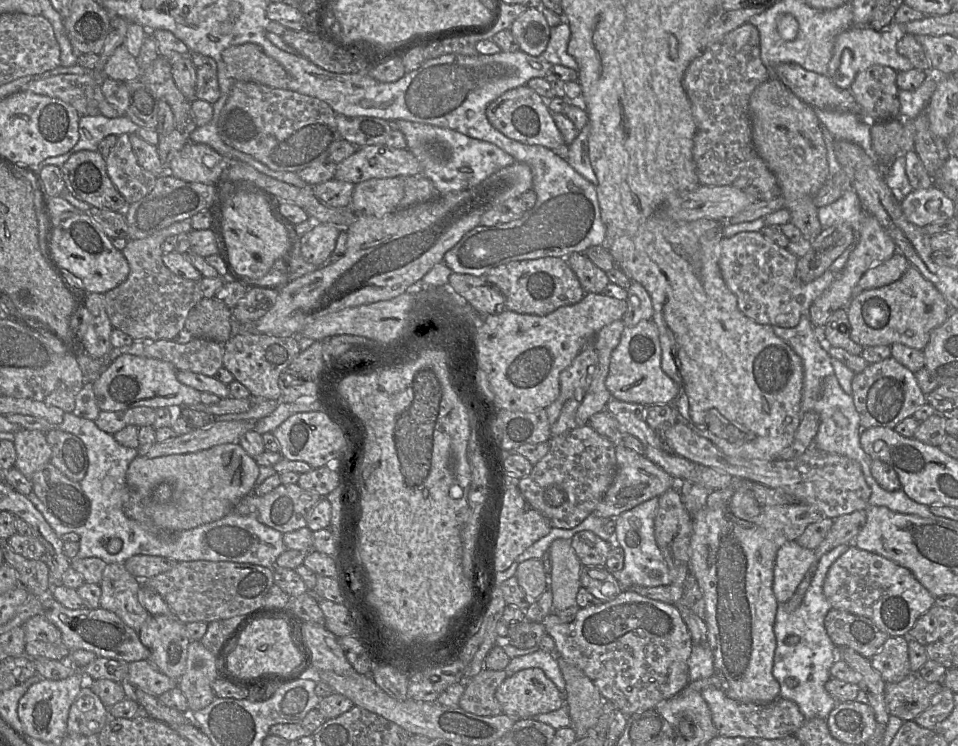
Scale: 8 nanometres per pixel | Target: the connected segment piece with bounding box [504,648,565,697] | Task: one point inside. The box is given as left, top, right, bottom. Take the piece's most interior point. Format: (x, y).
(547, 662)

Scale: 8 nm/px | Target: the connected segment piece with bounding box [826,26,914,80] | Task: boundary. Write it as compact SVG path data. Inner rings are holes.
M852 26L836 37L826 76L832 80L842 63L841 58L844 50L851 52L852 62L849 67L857 73L873 65L888 66L897 73L914 69L911 62L897 52L897 42L904 34L903 31L895 31L894 29L875 31L869 26Z

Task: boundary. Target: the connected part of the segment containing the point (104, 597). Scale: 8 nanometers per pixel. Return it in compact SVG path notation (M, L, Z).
M110 563L105 567L99 585L100 608L115 613L138 632L150 616L138 600L141 581L129 573L124 564Z

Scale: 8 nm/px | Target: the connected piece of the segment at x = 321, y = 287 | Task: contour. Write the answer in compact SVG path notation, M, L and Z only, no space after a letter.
M224 157L224 173L231 187L257 187L266 189L276 195L280 201L293 203L302 208L309 219L315 223L334 224L347 233L346 251L336 262L327 262L314 272L289 280L272 308L255 322L256 331L260 334L275 337L291 337L307 325L329 313L345 308L385 301L403 294L409 287L417 284L436 264L443 261L445 253L454 247L470 230L480 225L480 218L487 210L510 198L519 198L532 189L532 172L530 167L515 161L487 177L480 184L458 192L441 195L437 199L419 203L405 209L397 209L377 218L356 214L350 208L335 208L319 201L313 194L314 186L299 188L267 176L254 167L240 160Z

